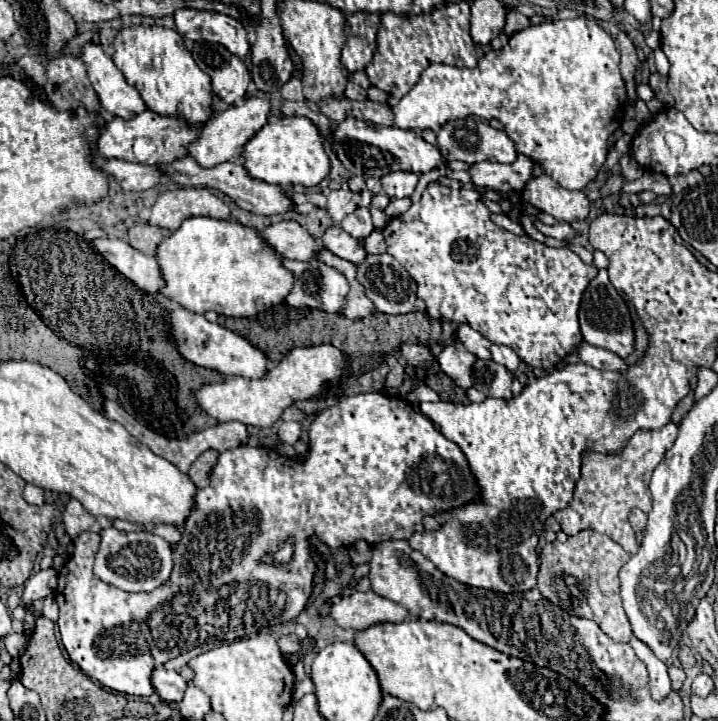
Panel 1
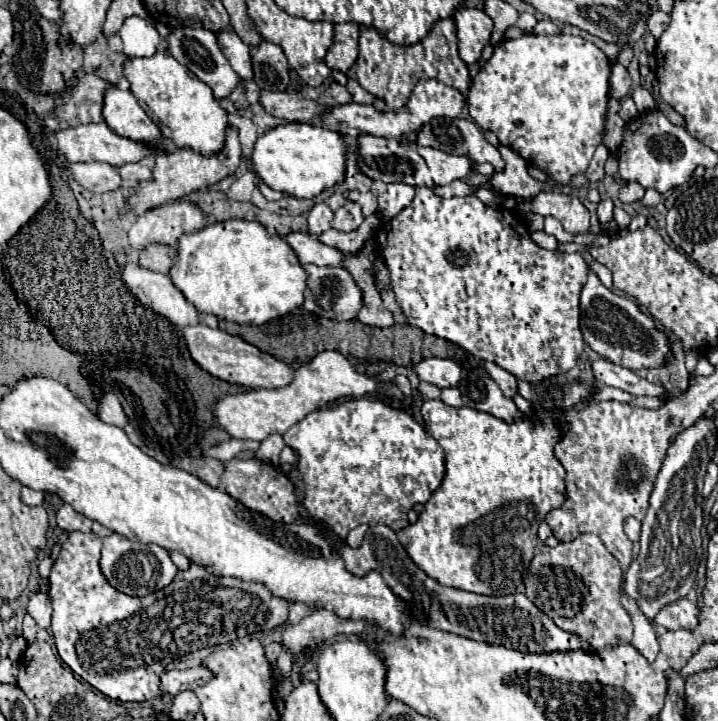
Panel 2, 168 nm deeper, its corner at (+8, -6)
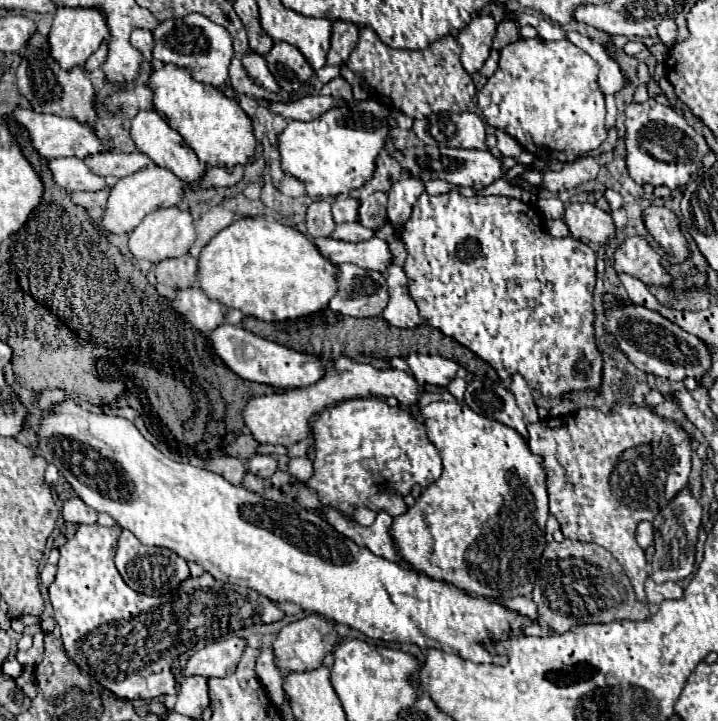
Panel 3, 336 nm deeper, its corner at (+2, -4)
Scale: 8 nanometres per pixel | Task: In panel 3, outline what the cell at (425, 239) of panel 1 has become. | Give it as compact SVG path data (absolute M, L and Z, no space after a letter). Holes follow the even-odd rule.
M452 190L448 194L440 196L428 196L426 192L420 194L418 202L414 204L410 220L402 226L400 240L406 246L408 258L404 262L406 272L406 284L410 298L416 302L420 316L424 322L428 322L432 328L440 330L442 334L454 338L462 346L470 348L476 356L486 360L494 370L500 370L502 366L508 370L508 374L522 374L530 388L540 390L546 398L558 398L564 392L584 390L584 388L598 388L600 386L600 374L602 374L602 356L594 344L594 310L592 310L592 292L596 282L596 256L594 252L580 240L566 236L566 238L552 238L548 230L542 224L542 216L528 204L506 198L506 196L474 196L466 198L460 192Z

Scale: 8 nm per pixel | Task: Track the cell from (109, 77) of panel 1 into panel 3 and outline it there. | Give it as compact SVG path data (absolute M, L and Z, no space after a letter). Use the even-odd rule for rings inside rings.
M138 110L138 114L132 118L130 124L130 138L134 140L136 148L140 152L144 152L146 156L150 156L158 166L172 170L178 178L182 178L184 182L194 182L202 176L204 172L204 164L196 158L196 154L192 152L192 148L180 138L180 134L176 134L166 122L164 118L158 116L156 110Z

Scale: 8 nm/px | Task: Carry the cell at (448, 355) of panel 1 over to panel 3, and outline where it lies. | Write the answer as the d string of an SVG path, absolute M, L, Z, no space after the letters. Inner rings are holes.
M410 354L408 366L416 380L436 386L448 386L448 382L456 378L456 372L460 368L454 360L446 360L442 356L428 356L428 354Z

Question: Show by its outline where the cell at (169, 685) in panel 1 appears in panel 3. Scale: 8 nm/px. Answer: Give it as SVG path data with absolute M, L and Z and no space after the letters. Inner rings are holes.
M230 636L216 640L198 650L182 670L182 676L204 676L204 678L226 678L234 674L236 664L246 648L246 640Z

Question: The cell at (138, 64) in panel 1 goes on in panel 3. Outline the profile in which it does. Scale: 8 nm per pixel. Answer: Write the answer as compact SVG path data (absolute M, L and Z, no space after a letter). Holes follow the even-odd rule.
M162 64L150 72L150 90L154 94L154 108L162 114L170 128L176 130L184 142L196 152L198 160L208 166L228 166L252 162L256 138L252 134L252 120L238 106L234 98L224 96L218 88L196 82L186 68Z

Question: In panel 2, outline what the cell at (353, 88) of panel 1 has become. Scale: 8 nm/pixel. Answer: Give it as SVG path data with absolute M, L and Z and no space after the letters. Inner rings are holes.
M332 82L326 90L319 96L318 102L325 106L336 106L336 104L348 104L352 102L352 96L348 94L348 90L338 84L338 82Z

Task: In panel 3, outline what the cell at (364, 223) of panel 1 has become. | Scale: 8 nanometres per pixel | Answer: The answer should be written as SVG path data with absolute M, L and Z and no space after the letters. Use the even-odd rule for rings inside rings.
M340 196L332 202L332 216L336 224L358 220L358 200L350 196Z

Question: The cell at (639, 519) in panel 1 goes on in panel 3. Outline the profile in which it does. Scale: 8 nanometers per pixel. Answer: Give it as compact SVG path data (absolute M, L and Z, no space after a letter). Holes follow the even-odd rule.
M640 522L636 528L636 540L642 548L648 548L652 544L652 524L650 522Z

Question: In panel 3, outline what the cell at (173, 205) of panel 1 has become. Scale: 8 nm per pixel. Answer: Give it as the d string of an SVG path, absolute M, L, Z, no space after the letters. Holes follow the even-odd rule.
M178 206L162 208L152 214L148 214L138 228L130 232L128 248L134 254L134 258L146 258L152 264L164 260L164 258L176 258L180 254L186 254L196 240L196 218L190 210L182 210Z

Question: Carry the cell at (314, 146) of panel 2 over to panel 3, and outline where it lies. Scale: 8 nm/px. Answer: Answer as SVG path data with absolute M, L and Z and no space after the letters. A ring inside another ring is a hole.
M376 100L332 108L312 122L292 120L278 138L282 170L304 182L306 194L312 200L336 198L372 178L374 160L388 138L388 130L394 126L392 110Z

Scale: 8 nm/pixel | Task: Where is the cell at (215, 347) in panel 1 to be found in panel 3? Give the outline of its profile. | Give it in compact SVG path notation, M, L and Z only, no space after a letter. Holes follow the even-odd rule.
M220 324L216 330L212 330L210 342L212 342L216 356L234 374L238 374L240 378L250 380L250 382L268 384L274 388L300 388L300 386L310 386L312 382L318 382L324 376L324 368L316 356L294 352L286 346L264 340L264 338L260 338L240 326Z

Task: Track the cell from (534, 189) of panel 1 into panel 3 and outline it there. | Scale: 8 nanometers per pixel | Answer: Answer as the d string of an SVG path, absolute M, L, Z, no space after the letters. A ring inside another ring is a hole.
M584 202L584 204L568 204L564 222L570 228L570 234L584 242L602 242L606 244L614 236L614 224L610 214L600 210L598 206Z

